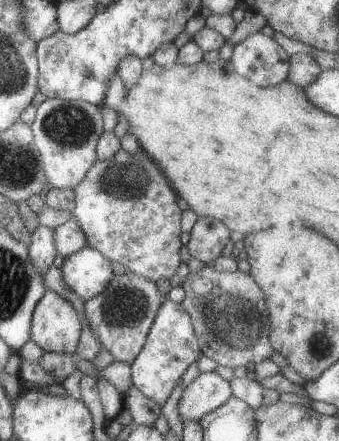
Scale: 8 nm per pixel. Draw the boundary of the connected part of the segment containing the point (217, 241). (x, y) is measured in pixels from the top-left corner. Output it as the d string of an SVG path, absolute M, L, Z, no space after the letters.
M198 217L190 231L187 242L191 258L209 264L221 255L221 249L229 240L229 229L211 217Z

